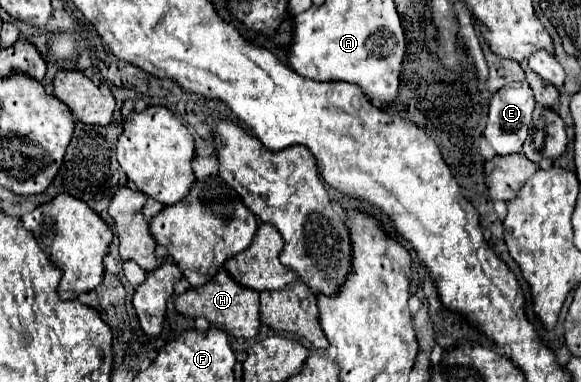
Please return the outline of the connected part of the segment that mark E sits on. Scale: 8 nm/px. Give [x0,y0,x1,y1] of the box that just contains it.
[484,82,534,154]

